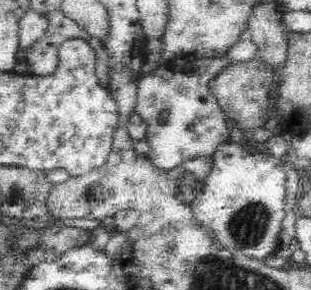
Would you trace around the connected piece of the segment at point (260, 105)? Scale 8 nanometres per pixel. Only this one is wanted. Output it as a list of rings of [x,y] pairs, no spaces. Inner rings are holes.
[[[255,57],[252,60],[229,65],[221,73],[217,73],[217,77],[214,77],[213,81],[209,81],[209,90],[218,105],[224,109],[227,117],[231,121],[235,121],[235,125],[241,131],[247,131],[260,126],[267,117],[266,113],[269,109],[267,92],[273,78],[274,74],[264,64],[264,61]]]

